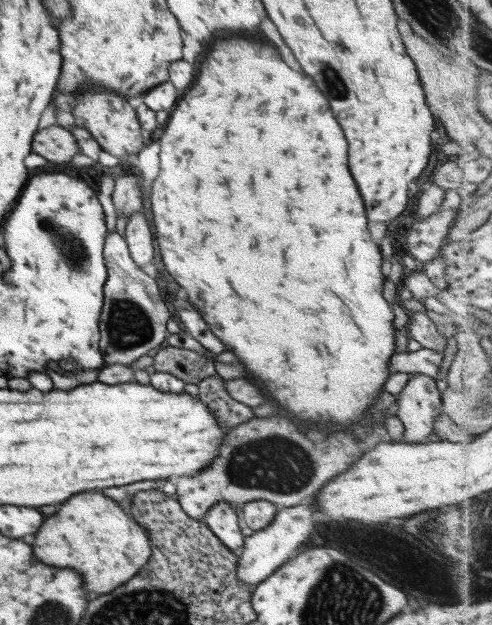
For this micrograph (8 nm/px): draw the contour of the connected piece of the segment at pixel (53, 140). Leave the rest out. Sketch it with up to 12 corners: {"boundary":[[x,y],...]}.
{"boundary":[[60,126],[34,136],[34,152],[66,164],[78,152],[76,138]]}

